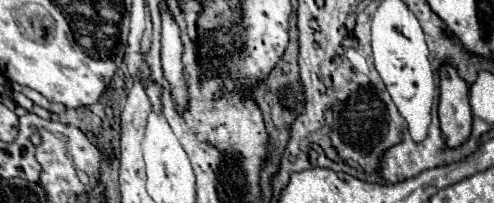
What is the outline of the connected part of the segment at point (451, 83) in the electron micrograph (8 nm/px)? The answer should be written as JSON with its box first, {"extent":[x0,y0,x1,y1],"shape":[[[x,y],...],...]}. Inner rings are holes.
{"extent":[439,68,471,148],"shape":[[[441,68],[441,100],[439,100],[439,120],[445,144],[449,148],[459,148],[471,134],[471,106],[469,106],[469,88],[459,78],[455,68]]]}

